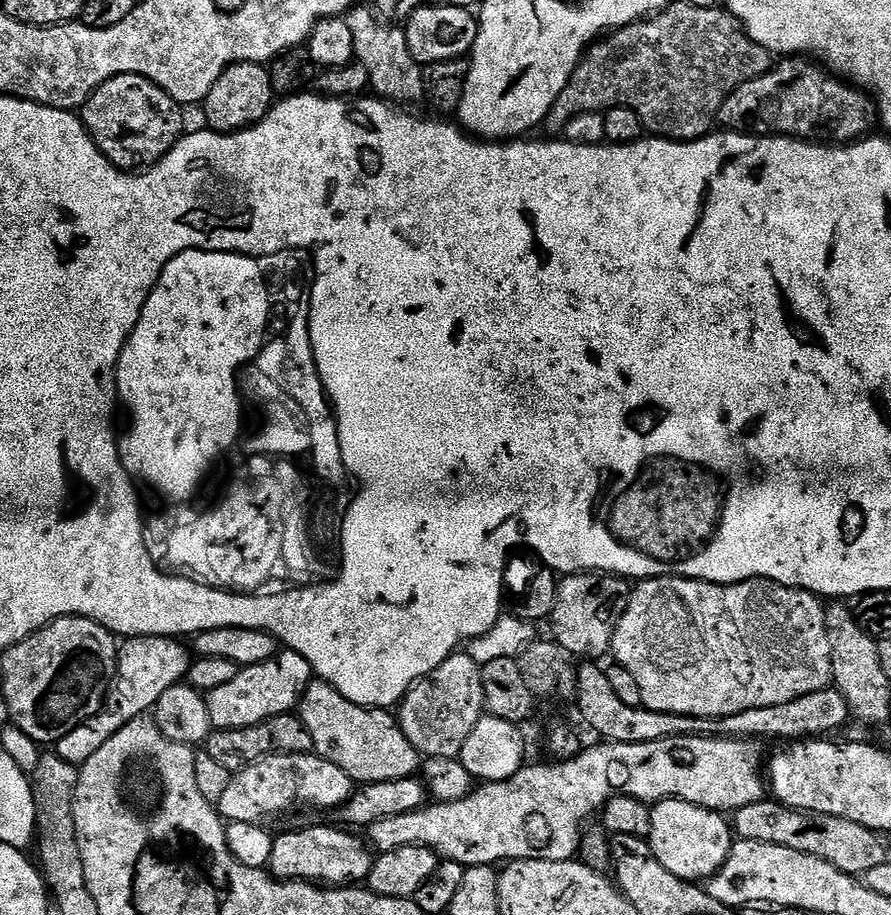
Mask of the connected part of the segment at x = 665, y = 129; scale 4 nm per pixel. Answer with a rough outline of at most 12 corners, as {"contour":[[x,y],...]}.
{"contour":[[672,2],[595,41],[548,111],[629,108],[700,140],[773,53]]}

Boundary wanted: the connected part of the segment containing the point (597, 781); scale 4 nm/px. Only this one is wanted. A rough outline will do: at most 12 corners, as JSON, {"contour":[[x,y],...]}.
{"contour":[[755,740],[596,742],[366,830],[465,866],[573,859],[610,798],[735,814]]}

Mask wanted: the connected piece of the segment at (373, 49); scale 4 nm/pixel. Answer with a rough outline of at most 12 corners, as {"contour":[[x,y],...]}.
{"contour":[[371,7],[347,13],[368,88],[396,106],[425,99],[403,27]]}

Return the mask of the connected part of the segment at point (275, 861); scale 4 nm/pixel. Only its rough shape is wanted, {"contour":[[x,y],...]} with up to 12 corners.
{"contour":[[316,824],[277,835],[277,880],[363,885],[373,849],[355,831]]}

